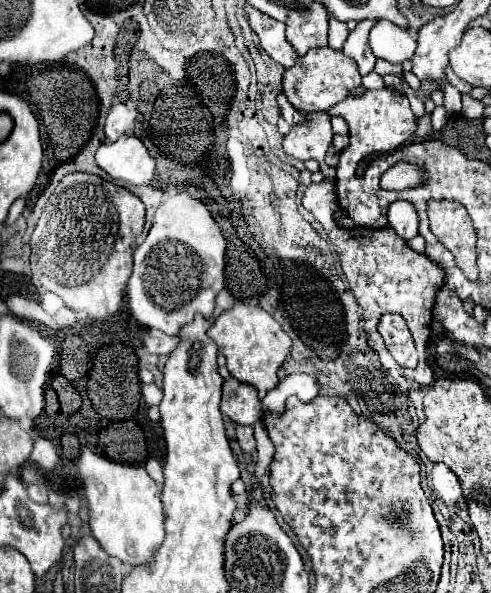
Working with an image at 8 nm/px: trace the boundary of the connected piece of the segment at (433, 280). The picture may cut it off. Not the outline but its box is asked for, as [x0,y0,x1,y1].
[303,181,443,387]

